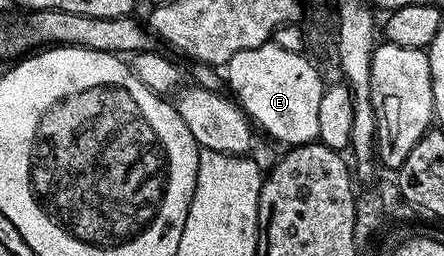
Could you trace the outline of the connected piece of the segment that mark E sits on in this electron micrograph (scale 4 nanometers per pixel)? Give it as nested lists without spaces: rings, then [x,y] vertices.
[[[269,43],[250,47],[250,51],[238,51],[222,69],[226,85],[232,88],[231,96],[248,120],[259,132],[261,129],[266,136],[281,141],[284,147],[310,145],[318,138],[318,107],[326,81],[306,58],[304,53],[286,51]]]

